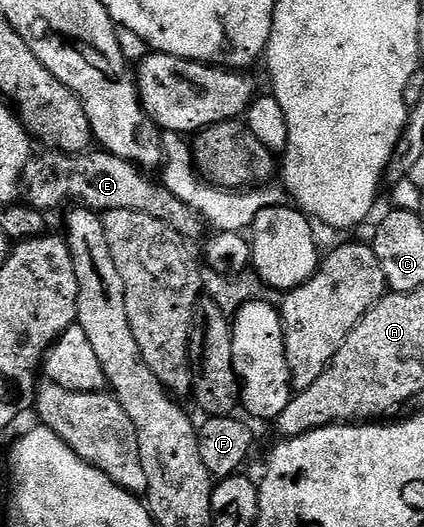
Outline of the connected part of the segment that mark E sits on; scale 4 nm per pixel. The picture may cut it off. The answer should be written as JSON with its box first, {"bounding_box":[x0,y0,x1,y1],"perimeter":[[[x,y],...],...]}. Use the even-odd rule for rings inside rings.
{"bounding_box":[21,149,205,241],"perimeter":[[[91,149],[81,155],[62,153],[36,154],[27,163],[21,180],[21,195],[26,206],[50,213],[68,205],[88,207],[91,211],[135,211],[138,215],[157,217],[188,241],[194,241],[205,230],[204,222],[189,205],[179,201],[162,182],[146,179],[144,172],[124,159],[102,149]]]}

